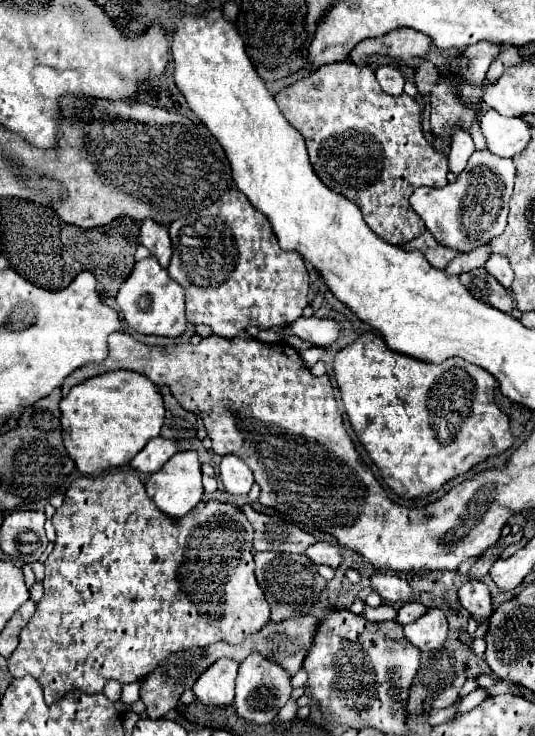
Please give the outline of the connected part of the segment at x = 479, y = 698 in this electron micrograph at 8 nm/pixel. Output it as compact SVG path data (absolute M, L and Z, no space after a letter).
M473 690L471 694L467 694L467 696L459 702L455 716L459 716L459 714L467 714L467 712L469 712L469 710L473 710L475 706L479 706L485 698L487 698L487 694L485 694L483 690Z

